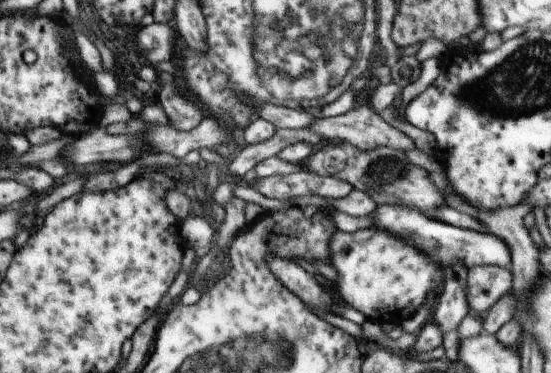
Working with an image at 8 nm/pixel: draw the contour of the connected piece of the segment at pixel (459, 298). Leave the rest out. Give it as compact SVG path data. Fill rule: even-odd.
M451 266L444 269L447 280L443 284L443 294L439 296L439 304L433 314L433 322L439 326L443 334L455 332L459 324L469 312L469 304L465 298L467 288L467 270L463 266Z

